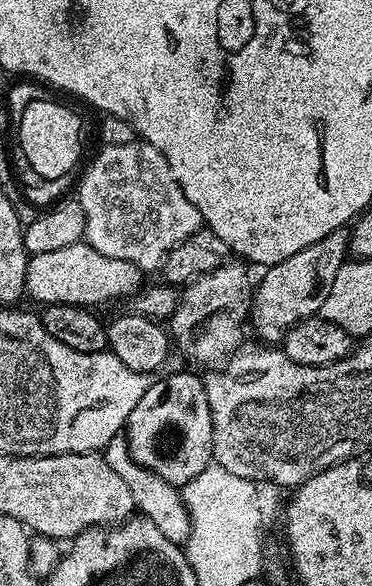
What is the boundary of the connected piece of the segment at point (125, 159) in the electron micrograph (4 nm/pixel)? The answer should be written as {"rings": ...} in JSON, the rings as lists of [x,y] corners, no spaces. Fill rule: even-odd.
{"rings":[[[135,139],[132,143],[102,145],[99,150],[94,162],[87,167],[86,174],[81,174],[76,185],[76,200],[84,211],[86,244],[108,259],[125,259],[143,271],[161,270],[166,264],[166,258],[173,253],[176,246],[187,241],[197,229],[203,228],[200,211],[192,207],[180,183],[172,175],[164,155],[160,155],[156,147],[147,145],[141,139]]]}

